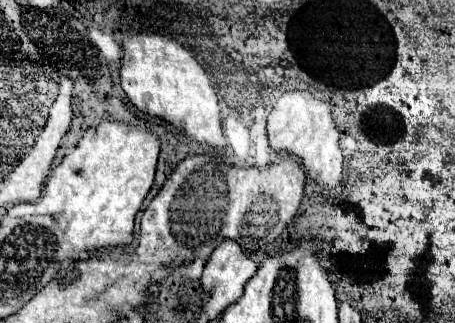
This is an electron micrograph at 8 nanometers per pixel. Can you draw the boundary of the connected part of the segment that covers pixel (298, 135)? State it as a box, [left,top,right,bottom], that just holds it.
[268,90,342,190]

